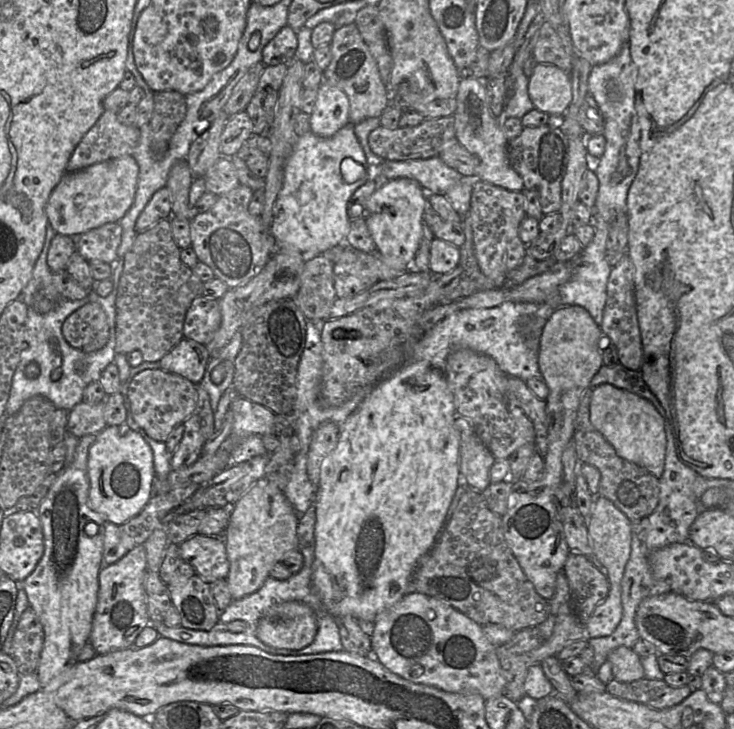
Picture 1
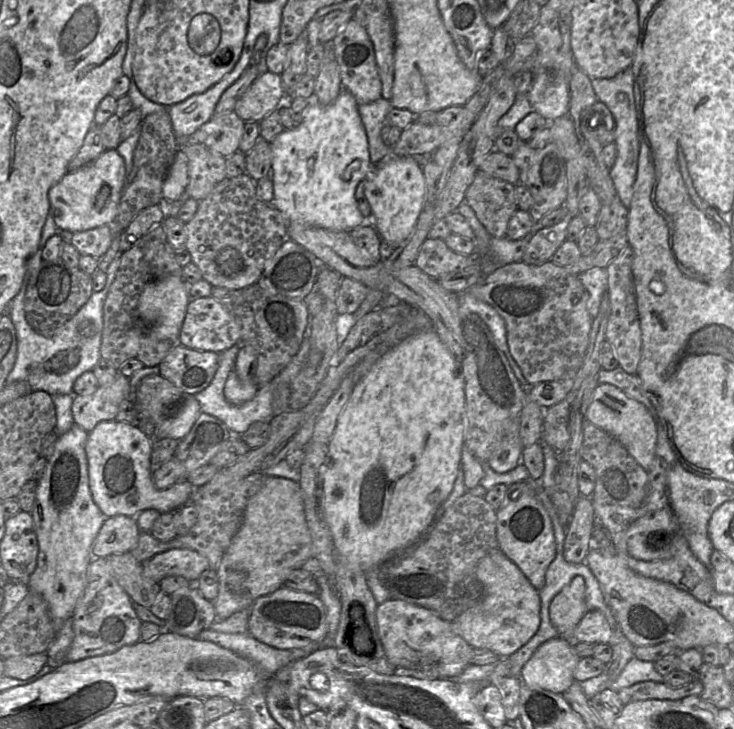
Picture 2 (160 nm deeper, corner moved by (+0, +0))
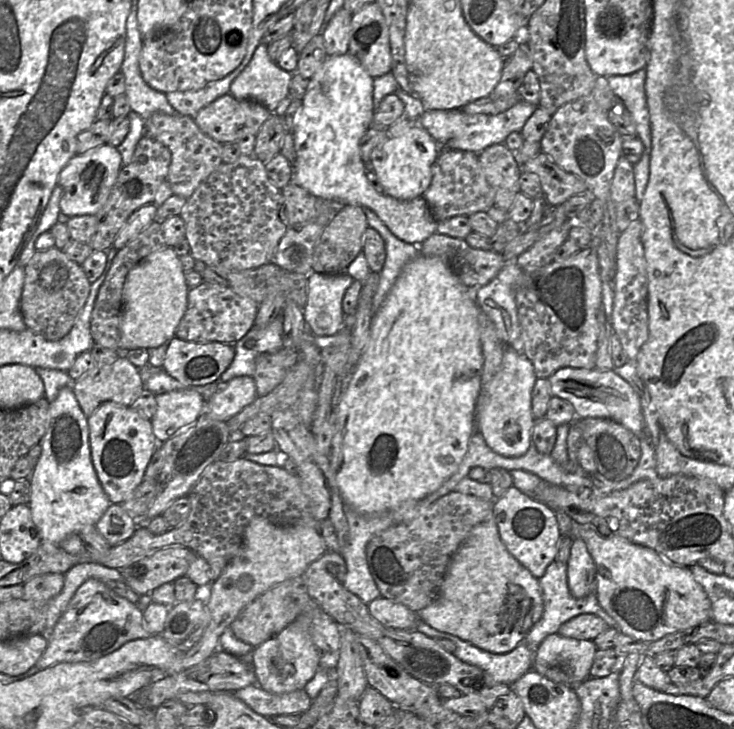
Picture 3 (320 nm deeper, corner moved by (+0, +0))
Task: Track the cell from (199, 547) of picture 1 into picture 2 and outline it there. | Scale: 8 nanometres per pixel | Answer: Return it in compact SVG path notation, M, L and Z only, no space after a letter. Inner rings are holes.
M186 548L158 553L142 564L144 577L157 583L167 576L182 576L195 583L205 570L210 569L206 557Z

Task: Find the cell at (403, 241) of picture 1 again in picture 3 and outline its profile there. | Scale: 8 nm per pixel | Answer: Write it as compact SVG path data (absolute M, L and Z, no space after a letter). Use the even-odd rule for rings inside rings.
M413 123L399 137L389 137L376 147L370 156L368 167L376 174L383 193L399 200L421 197L431 183L433 164L440 146L426 129Z

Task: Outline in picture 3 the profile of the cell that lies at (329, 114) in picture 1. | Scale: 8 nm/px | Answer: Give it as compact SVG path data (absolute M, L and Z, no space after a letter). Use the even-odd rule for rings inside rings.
M341 8L331 18L326 28L320 31L327 56L338 56L348 52L351 19L351 13Z

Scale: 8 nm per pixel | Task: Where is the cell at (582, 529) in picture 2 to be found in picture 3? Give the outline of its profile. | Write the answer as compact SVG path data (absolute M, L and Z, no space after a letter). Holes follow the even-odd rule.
M573 539L567 562L567 581L574 598L584 598L595 592L596 568L582 539Z

